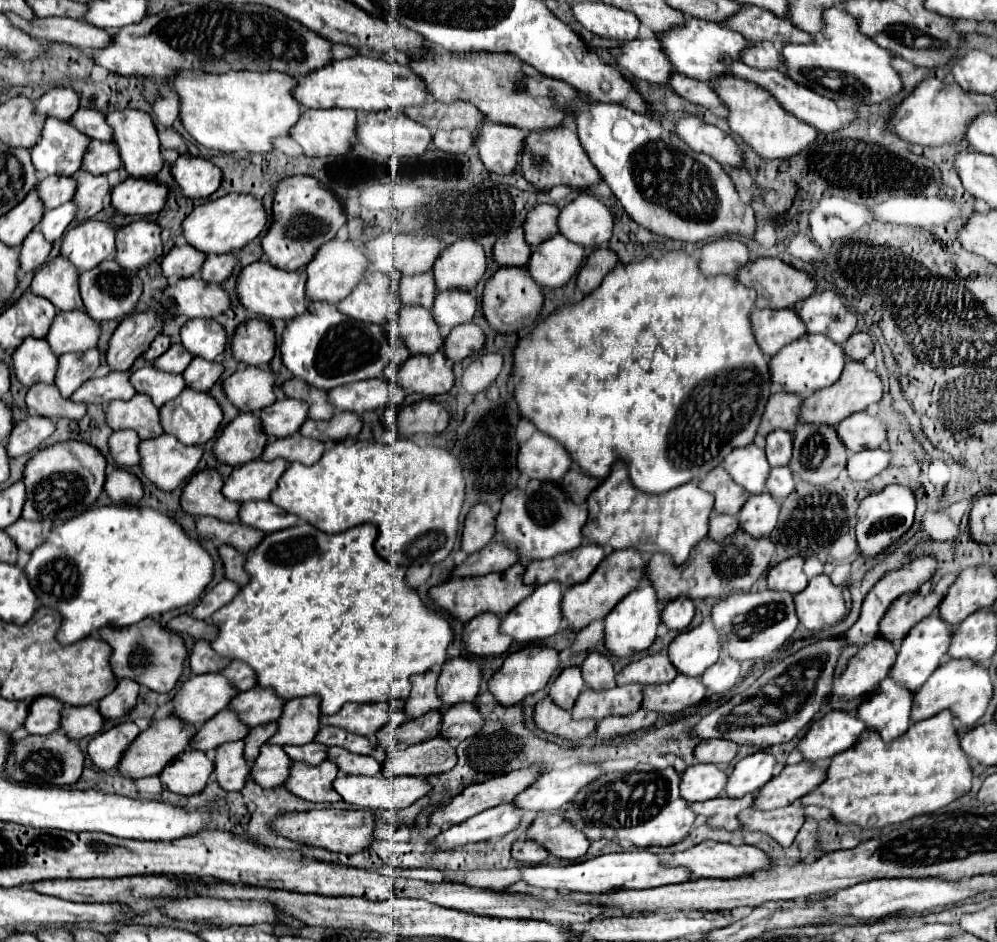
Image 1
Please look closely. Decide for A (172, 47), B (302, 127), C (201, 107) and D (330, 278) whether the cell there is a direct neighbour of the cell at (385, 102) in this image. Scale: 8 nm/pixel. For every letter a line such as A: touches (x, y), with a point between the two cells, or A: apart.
A: touches (314, 69)
B: touches (333, 107)
C: touches (294, 97)
D: apart

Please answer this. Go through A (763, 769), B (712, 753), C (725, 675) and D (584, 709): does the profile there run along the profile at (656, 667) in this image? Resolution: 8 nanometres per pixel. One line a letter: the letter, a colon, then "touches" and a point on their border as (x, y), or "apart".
A: apart
B: apart
C: apart
D: touches (631, 683)

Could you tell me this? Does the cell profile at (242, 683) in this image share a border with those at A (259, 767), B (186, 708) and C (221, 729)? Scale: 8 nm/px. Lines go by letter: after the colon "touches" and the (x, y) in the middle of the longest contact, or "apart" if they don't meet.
A: apart
B: touches (230, 681)
C: apart

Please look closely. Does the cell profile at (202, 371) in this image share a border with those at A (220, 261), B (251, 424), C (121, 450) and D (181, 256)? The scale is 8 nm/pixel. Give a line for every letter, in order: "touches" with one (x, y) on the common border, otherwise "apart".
A: apart
B: apart
C: apart
D: apart

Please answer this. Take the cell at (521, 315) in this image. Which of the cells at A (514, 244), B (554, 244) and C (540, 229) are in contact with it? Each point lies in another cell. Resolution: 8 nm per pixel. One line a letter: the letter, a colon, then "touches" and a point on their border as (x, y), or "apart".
A: touches (514, 265)
B: touches (534, 278)
C: apart

